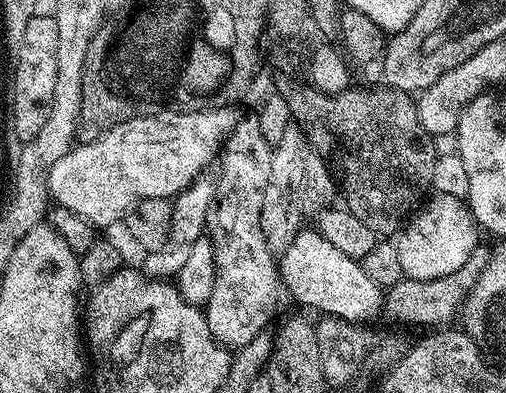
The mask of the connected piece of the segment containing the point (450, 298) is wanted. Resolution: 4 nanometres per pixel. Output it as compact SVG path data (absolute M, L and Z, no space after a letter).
M479 244L464 261L464 266L457 268L451 275L440 276L439 279L420 280L403 277L400 284L389 287L384 294L384 314L394 322L403 322L406 326L430 326L426 328L442 328L455 321L470 291L484 272L490 259L490 250Z

